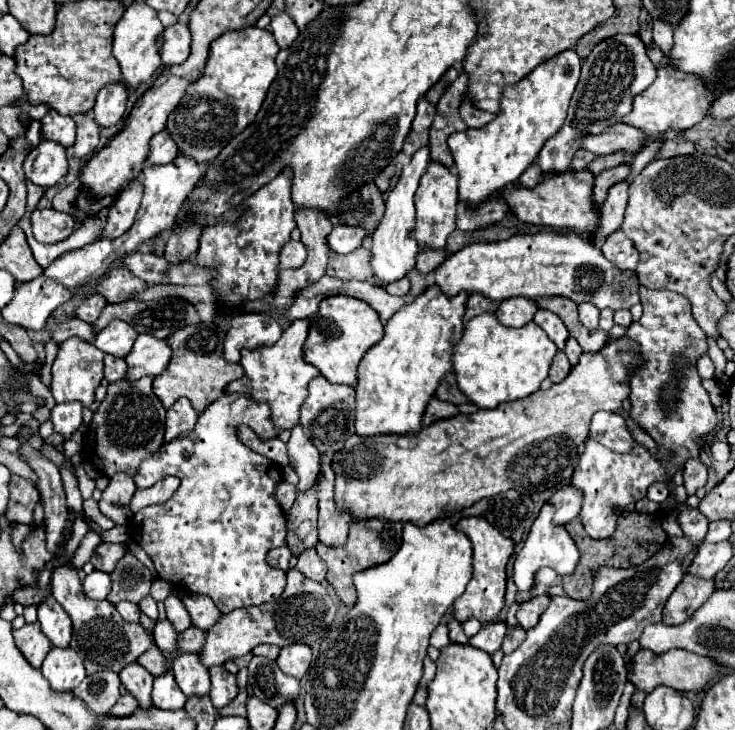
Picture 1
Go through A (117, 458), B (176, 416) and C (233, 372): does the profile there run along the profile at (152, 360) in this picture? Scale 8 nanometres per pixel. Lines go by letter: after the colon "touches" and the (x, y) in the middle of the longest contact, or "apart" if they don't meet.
A: touches (139, 378)
B: apart
C: touches (169, 360)

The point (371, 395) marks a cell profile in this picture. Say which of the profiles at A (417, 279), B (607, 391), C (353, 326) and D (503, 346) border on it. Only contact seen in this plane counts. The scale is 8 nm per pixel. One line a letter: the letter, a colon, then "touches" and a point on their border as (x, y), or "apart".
A: touches (421, 293)
B: touches (388, 434)
C: touches (367, 351)
D: touches (455, 348)

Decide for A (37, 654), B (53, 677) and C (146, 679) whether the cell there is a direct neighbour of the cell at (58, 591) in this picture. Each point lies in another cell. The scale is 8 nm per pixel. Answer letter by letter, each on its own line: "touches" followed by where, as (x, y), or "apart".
A: apart
B: touches (80, 658)
C: touches (125, 665)

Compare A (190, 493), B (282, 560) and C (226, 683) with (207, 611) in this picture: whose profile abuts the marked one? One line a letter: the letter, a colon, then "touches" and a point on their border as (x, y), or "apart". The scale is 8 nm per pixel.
A: touches (209, 597)
B: apart
C: apart

